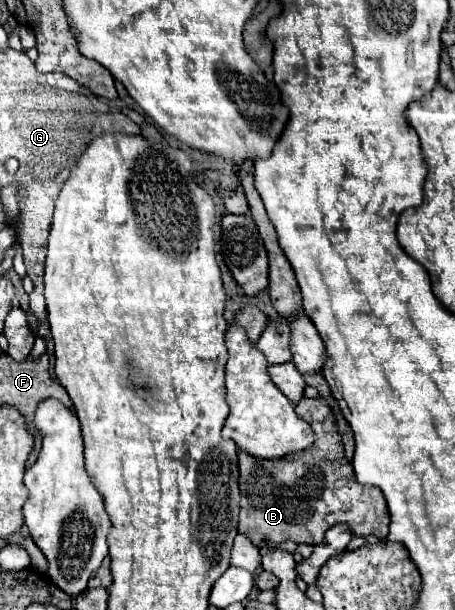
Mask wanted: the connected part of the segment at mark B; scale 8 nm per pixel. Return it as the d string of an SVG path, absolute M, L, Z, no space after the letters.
M302 398L296 412L314 430L314 444L310 448L274 460L256 458L238 450L242 494L238 532L248 536L252 544L262 550L276 548L286 540L316 546L324 540L326 530L336 524L348 524L356 536L372 534L384 540L390 522L384 496L380 490L356 482L352 464L344 458L342 440L330 406L322 398Z

